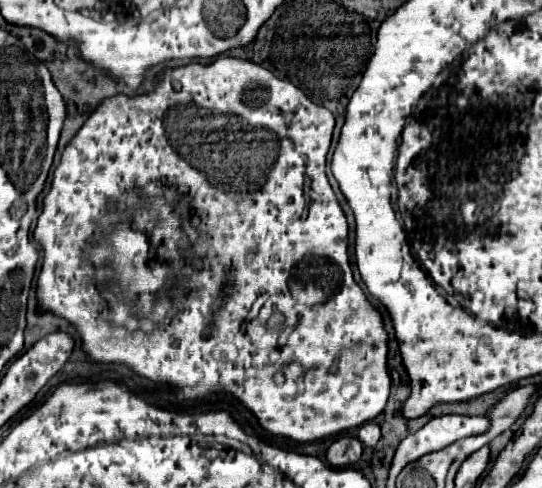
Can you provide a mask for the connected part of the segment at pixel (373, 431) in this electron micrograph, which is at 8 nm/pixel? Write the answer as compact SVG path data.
M366 422L358 430L358 438L362 440L364 446L376 446L380 440L380 426L374 422Z

